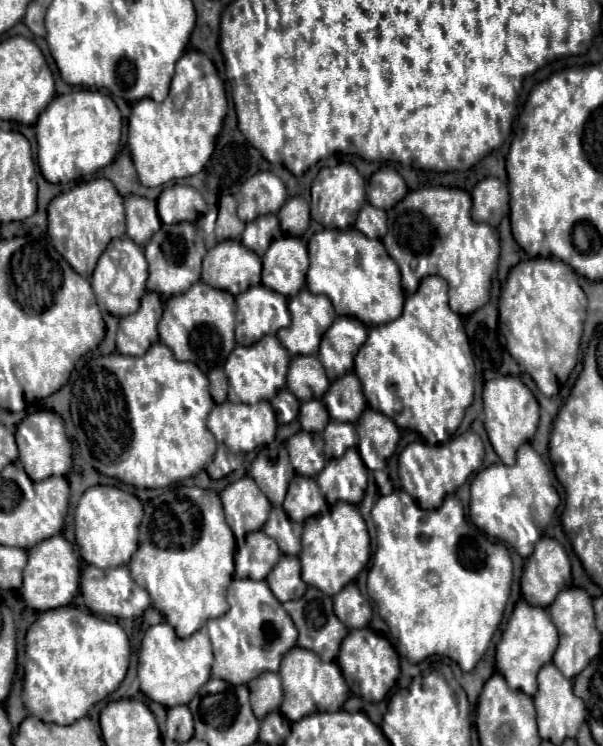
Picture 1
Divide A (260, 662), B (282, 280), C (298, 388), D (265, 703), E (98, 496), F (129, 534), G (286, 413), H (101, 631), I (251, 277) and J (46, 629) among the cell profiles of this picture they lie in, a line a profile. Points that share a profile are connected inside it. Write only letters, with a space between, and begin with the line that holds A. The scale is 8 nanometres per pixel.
A
B
C
D
E F
G
H J
I

